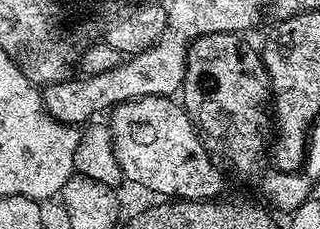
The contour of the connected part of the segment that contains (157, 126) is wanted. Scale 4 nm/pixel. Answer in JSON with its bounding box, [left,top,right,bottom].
[109,96,223,202]

